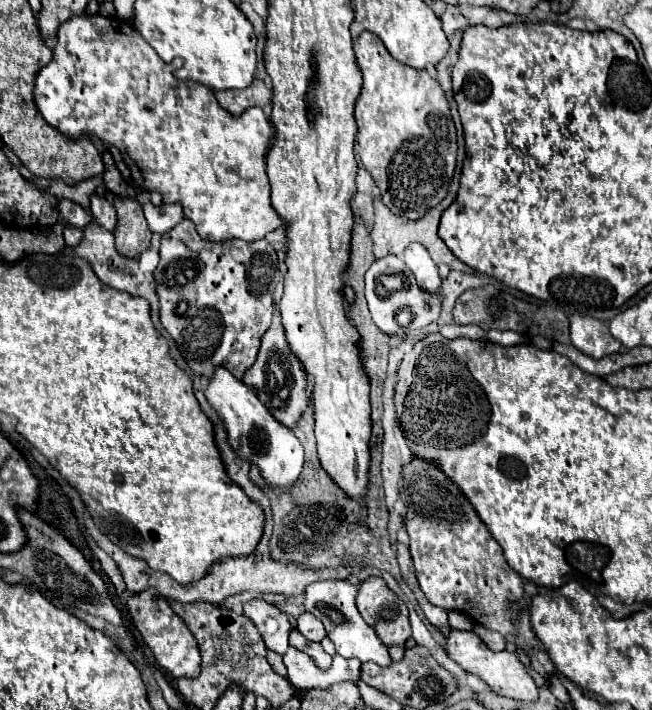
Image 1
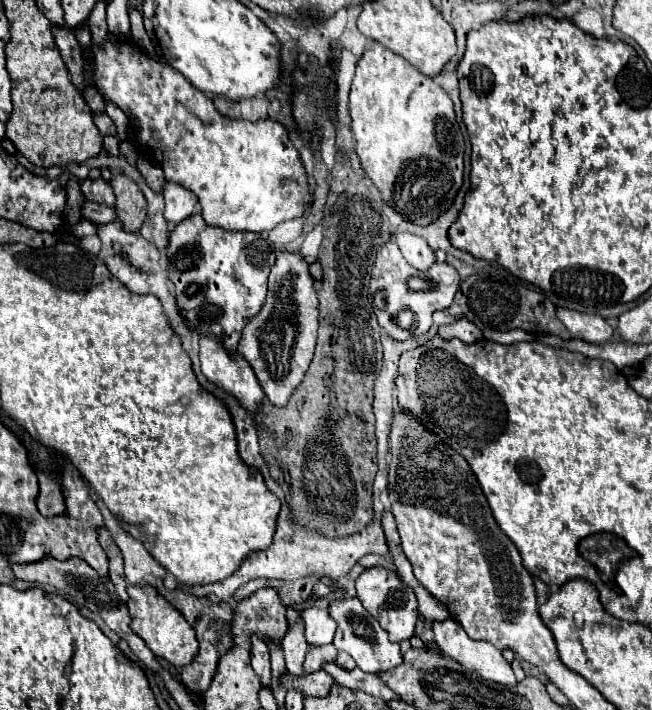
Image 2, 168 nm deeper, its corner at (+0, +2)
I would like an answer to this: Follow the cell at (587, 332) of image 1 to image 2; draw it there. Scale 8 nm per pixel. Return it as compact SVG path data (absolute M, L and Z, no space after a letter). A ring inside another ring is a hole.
M558 308L556 316L570 330L572 338L580 338L580 340L586 340L592 344L600 344L600 342L610 340L610 336L612 336L612 328L598 314L582 314L576 310Z

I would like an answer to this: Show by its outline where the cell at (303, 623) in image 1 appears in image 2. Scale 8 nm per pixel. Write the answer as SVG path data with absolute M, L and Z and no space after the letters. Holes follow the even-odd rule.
M308 606L306 610L300 612L306 628L306 640L308 644L322 646L322 644L332 644L334 632L336 632L336 622L328 614L326 608L316 608Z

